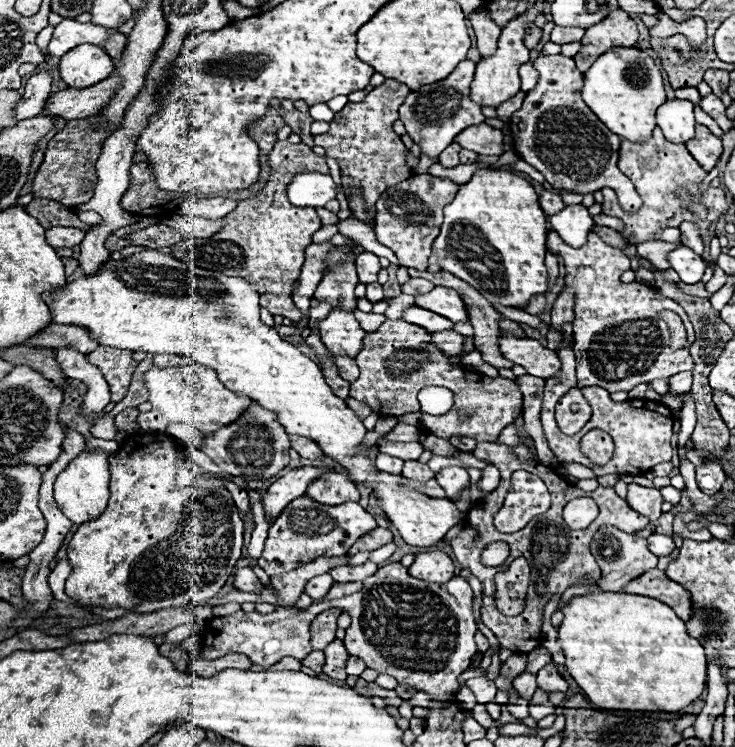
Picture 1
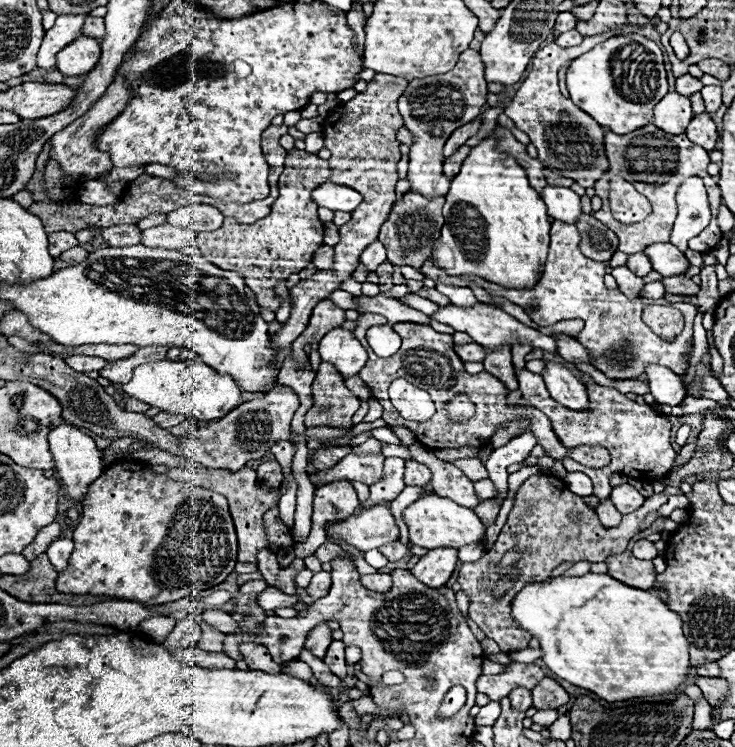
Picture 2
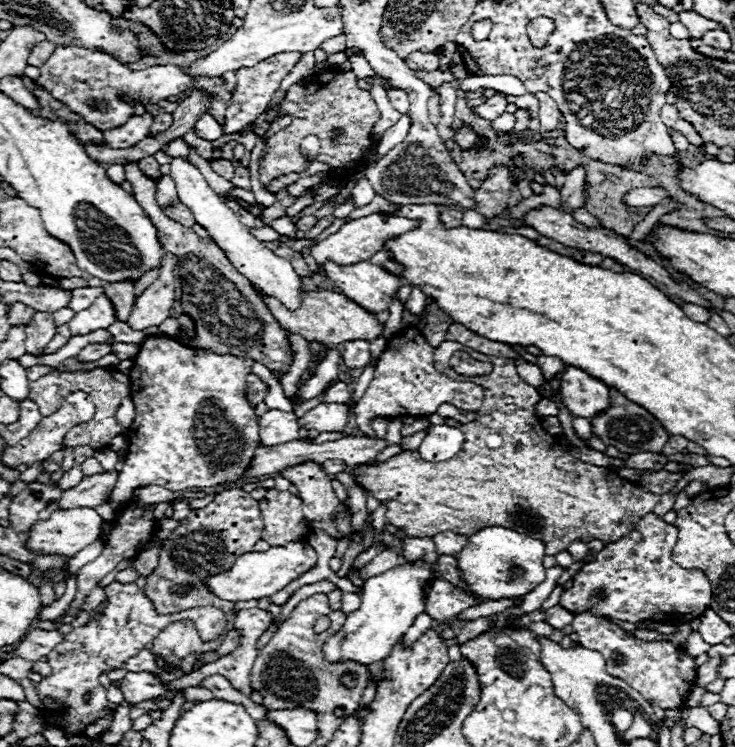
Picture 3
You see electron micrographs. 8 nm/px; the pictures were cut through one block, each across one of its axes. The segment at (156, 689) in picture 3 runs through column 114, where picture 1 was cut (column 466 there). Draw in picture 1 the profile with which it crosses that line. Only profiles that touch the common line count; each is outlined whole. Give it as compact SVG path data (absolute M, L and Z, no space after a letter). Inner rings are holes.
M485 676L469 679L466 686L474 692L477 703L486 704L492 702L496 695L496 686L494 681Z

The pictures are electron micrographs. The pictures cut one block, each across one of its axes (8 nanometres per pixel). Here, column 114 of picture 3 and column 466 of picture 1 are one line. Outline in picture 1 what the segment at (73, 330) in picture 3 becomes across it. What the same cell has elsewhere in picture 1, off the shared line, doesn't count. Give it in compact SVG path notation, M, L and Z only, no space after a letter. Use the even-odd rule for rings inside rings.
M434 286L432 292L418 294L416 306L426 308L430 312L436 312L452 322L466 322L468 320L466 306L464 306L460 294L452 288L446 288L446 286Z

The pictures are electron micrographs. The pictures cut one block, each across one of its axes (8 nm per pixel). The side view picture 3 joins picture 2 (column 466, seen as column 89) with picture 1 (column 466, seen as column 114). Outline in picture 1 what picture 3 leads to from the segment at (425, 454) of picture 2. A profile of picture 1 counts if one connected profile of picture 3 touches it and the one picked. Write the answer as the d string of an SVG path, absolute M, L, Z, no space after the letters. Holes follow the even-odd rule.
M448 466L448 468L442 468L440 472L436 472L436 480L438 484L448 492L448 498L454 500L460 492L460 488L464 488L470 478L468 478L468 472L460 466Z

